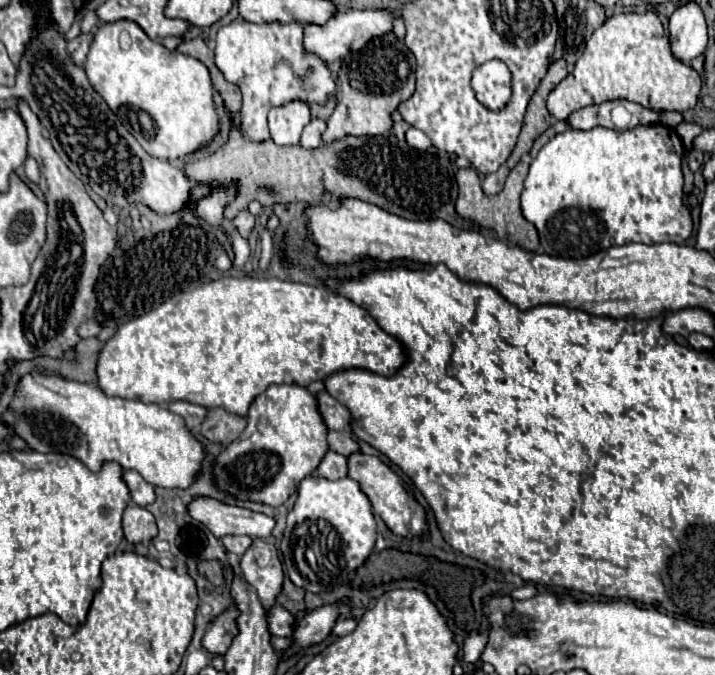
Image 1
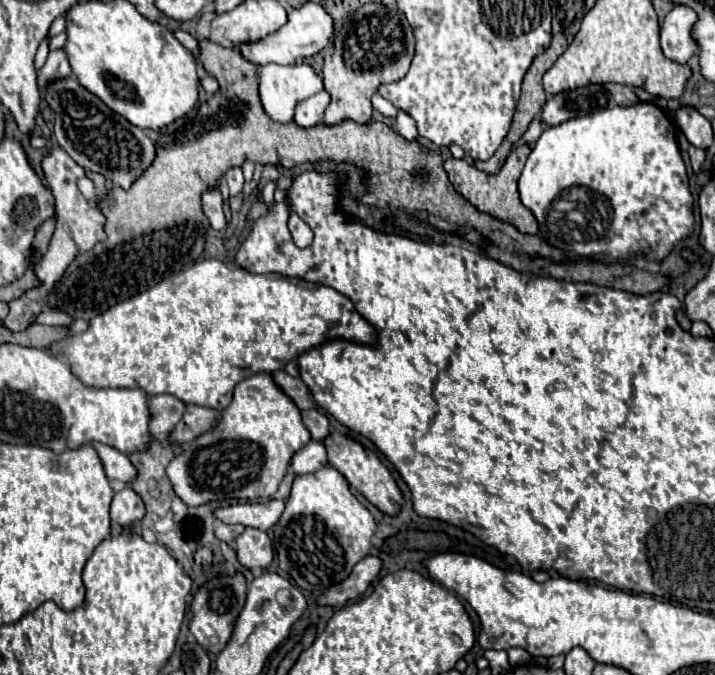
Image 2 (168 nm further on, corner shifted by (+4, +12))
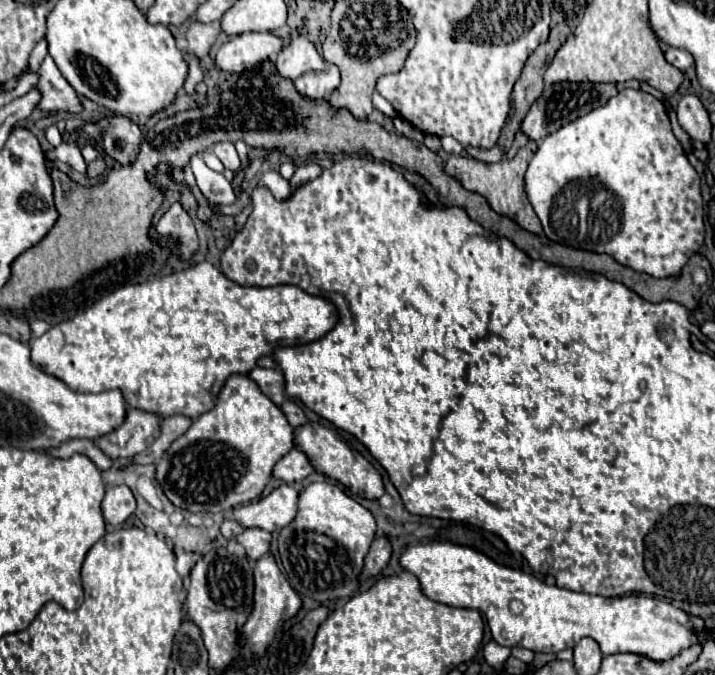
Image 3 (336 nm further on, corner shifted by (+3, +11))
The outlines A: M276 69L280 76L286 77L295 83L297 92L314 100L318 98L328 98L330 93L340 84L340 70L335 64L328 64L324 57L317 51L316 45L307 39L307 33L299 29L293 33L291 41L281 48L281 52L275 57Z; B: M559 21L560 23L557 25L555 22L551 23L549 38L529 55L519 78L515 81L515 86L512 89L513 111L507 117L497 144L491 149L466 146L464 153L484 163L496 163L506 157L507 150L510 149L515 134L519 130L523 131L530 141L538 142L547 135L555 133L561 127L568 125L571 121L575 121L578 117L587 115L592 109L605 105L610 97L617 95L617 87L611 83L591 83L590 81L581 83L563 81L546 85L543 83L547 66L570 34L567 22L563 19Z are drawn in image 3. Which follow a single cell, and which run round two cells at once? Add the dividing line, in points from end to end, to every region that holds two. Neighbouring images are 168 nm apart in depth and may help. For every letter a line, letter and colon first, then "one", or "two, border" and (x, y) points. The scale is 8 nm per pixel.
A: two, border (327, 63), (323, 70), (304, 71), (293, 81)
B: two, border (545, 85), (540, 95), (530, 105), (522, 118), (520, 129)

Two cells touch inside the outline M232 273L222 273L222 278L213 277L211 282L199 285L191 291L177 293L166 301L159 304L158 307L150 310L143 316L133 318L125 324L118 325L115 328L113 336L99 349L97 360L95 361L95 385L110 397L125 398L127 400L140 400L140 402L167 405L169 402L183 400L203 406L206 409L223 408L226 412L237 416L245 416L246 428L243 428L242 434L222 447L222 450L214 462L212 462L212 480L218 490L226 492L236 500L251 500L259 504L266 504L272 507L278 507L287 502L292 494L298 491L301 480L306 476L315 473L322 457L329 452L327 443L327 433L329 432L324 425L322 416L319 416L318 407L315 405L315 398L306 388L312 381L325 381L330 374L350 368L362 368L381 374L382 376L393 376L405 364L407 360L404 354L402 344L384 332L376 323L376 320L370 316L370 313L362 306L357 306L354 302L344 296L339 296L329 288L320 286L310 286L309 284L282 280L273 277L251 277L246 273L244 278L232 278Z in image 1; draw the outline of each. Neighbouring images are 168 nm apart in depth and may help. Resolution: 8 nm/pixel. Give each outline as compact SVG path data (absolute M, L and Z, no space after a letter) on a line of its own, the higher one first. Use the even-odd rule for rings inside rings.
M222 273L222 278L213 277L211 282L199 285L191 291L183 291L177 293L166 301L159 304L158 307L150 310L143 316L133 318L125 324L118 325L115 328L113 336L102 345L99 349L97 360L95 361L95 385L110 397L125 398L127 400L140 400L140 402L167 405L169 402L183 400L203 406L206 409L223 408L226 412L237 416L246 416L251 401L268 388L272 384L295 384L297 386L306 387L312 381L325 381L330 374L346 370L350 368L362 368L381 374L382 376L393 376L405 364L407 360L404 354L402 344L384 332L376 323L376 320L370 316L370 313L362 306L357 306L354 302L348 300L344 296L339 296L329 288L320 286L310 286L309 284L291 281L289 279L282 280L273 277L251 277L246 273L244 278L232 278L232 273Z
M272 384L251 401L245 416L246 428L242 434L222 447L212 462L212 480L218 490L226 492L236 500L251 500L259 504L278 507L287 502L298 491L301 480L315 473L322 457L329 452L327 433L322 416L319 416L315 398L306 387L295 384Z

